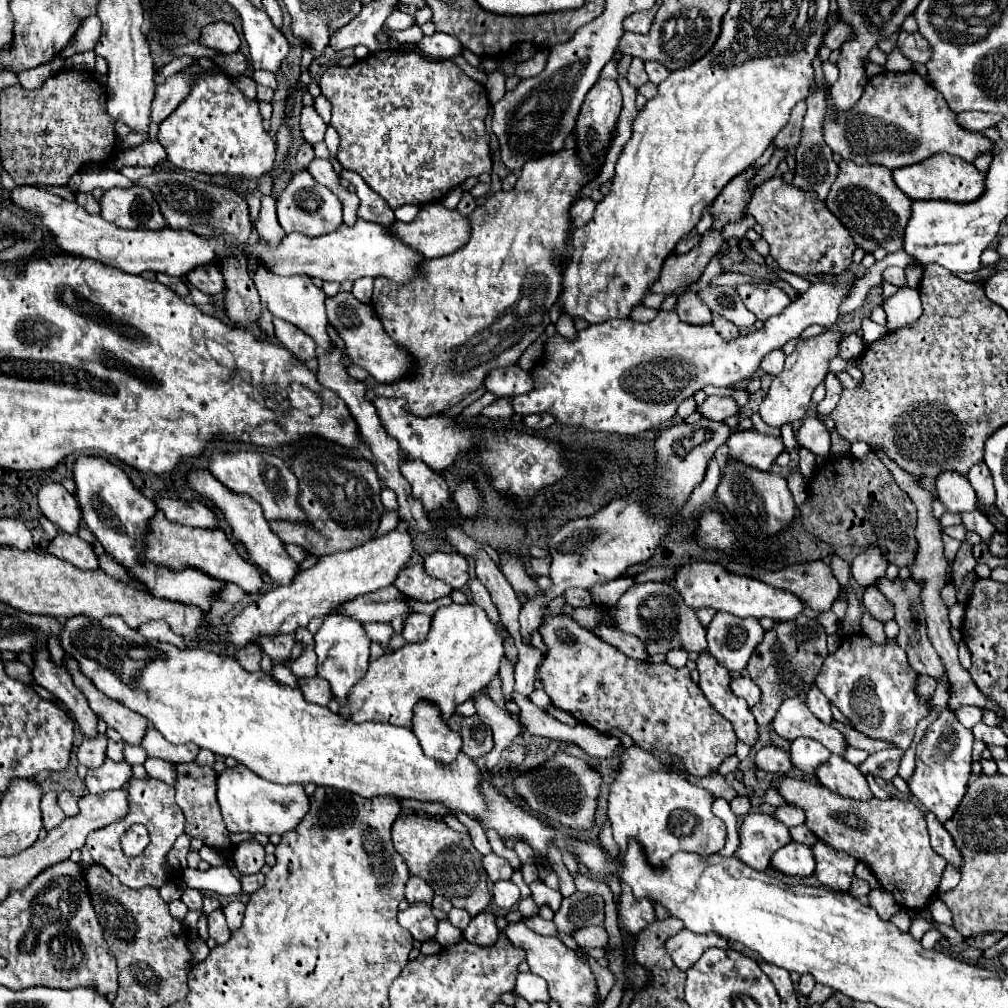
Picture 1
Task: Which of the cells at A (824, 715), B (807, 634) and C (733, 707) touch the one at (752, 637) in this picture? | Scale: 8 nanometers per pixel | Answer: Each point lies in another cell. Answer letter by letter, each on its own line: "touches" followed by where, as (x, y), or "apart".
A: apart
B: touches (753, 651)
C: touches (718, 662)

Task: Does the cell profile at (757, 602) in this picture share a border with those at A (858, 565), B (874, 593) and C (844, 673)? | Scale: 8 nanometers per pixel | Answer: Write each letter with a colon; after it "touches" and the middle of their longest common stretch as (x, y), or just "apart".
A: apart
B: apart
C: apart

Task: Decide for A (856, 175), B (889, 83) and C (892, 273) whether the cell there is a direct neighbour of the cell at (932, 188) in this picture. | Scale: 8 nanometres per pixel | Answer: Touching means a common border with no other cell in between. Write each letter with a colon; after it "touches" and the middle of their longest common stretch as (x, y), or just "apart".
A: touches (899, 187)
B: touches (934, 154)
C: apart

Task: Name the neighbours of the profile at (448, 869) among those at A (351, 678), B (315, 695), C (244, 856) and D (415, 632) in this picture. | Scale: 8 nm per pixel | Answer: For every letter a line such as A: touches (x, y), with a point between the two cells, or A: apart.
A: apart
B: apart
C: apart
D: apart

